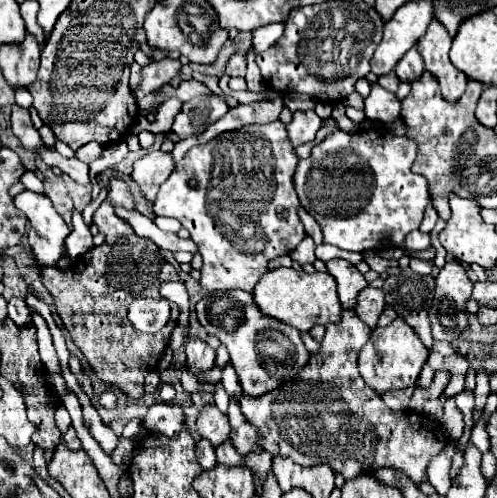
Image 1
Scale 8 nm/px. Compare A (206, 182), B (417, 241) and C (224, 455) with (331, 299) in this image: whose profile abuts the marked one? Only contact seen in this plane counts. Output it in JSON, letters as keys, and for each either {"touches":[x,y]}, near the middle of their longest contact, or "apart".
{"A":{"touches":[258,282]},"B":"apart","C":"apart"}

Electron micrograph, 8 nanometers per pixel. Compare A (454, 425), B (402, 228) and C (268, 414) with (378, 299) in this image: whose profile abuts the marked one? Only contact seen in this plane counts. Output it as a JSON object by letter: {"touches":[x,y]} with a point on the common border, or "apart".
{"A":"apart","B":"apart","C":{"touches":[362,320]}}

